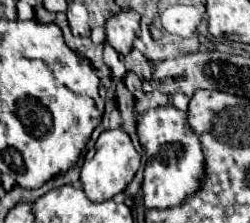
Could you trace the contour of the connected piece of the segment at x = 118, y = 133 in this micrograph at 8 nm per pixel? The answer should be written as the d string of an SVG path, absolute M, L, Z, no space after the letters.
M123 129L103 131L95 143L95 155L91 159L84 159L81 167L81 183L83 183L85 195L93 203L103 203L107 199L113 199L117 193L125 191L125 187L131 183L131 179L139 169L139 161L141 157Z

